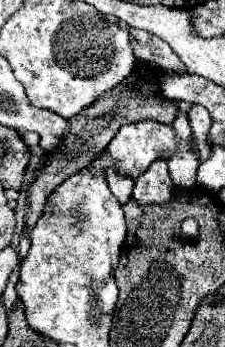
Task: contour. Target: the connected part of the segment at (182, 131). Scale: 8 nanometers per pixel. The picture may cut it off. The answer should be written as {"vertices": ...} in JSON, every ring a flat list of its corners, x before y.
{"vertices":[[183,111,177,113,177,119,173,121,173,127,175,127,175,133,179,137,179,141,187,141,191,137,191,127,189,127,189,121,187,121,187,115]]}

